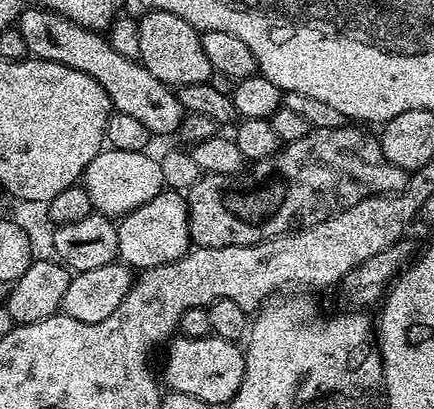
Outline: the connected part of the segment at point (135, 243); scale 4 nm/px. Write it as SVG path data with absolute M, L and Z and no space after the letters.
M165 188L154 199L142 203L132 213L119 218L118 257L133 271L153 269L162 263L170 263L184 256L190 248L188 235L188 203L183 192Z

